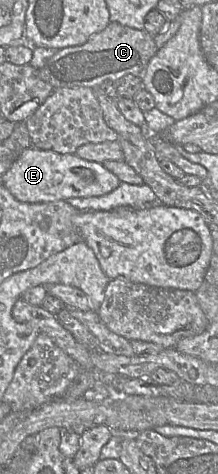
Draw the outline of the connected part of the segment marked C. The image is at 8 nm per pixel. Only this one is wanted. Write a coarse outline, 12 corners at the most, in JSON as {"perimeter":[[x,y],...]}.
{"perimeter":[[110,21],[58,50],[40,78],[54,89],[142,79],[153,36]]}

